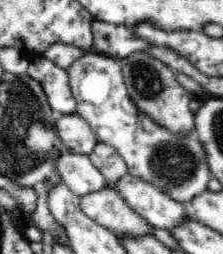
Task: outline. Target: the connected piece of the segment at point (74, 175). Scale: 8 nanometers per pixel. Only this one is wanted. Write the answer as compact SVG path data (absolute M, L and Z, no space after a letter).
M60 152L57 158L57 172L62 183L79 196L108 186L108 181L91 162L88 155Z

